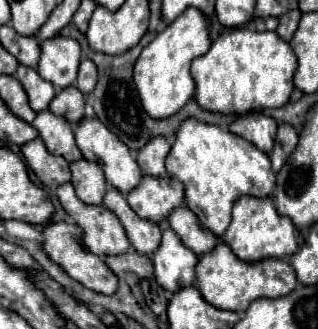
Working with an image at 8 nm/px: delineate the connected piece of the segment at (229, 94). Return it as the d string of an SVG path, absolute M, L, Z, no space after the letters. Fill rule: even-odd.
M237 27L219 35L205 55L193 59L191 75L197 83L195 99L203 109L223 115L283 107L293 91L295 67L297 57L291 45L279 39L275 31L259 33L251 27Z

